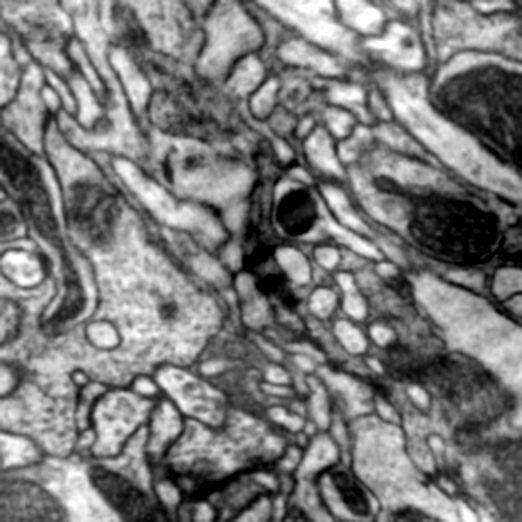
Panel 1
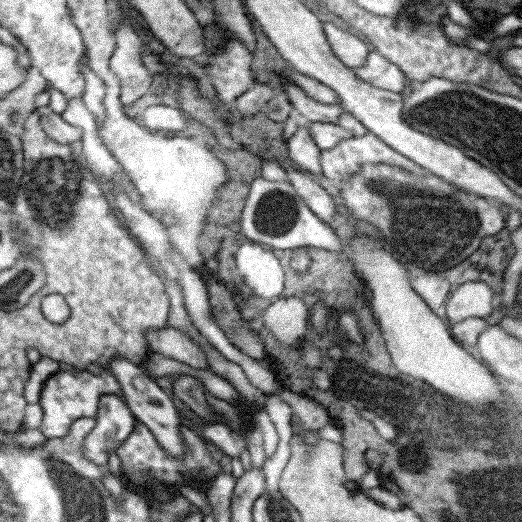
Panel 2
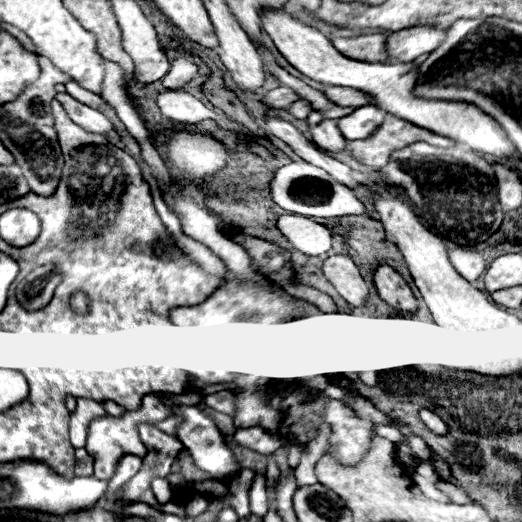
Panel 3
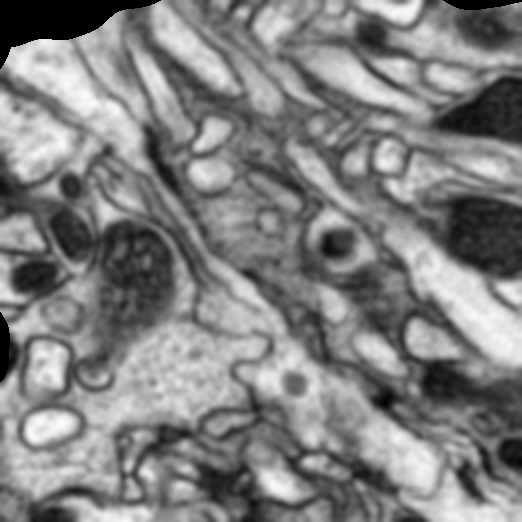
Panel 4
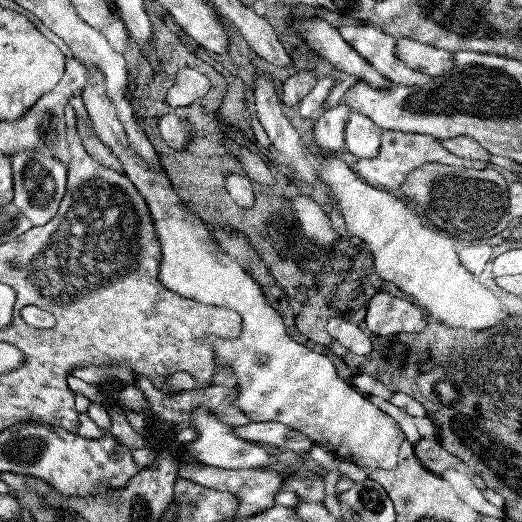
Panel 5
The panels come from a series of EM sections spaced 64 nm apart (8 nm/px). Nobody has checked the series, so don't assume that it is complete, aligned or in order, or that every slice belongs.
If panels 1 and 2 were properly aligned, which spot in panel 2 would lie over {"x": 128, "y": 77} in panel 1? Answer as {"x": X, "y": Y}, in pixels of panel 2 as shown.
{"x": 121, "y": 80}

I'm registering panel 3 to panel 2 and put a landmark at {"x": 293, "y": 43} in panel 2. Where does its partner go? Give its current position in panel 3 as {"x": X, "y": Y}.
{"x": 297, "y": 53}

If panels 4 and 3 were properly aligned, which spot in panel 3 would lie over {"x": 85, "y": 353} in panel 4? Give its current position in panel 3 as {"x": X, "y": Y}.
{"x": 30, "y": 269}

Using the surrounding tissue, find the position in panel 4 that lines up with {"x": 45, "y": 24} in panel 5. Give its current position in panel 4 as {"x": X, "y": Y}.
{"x": 60, "y": 103}

